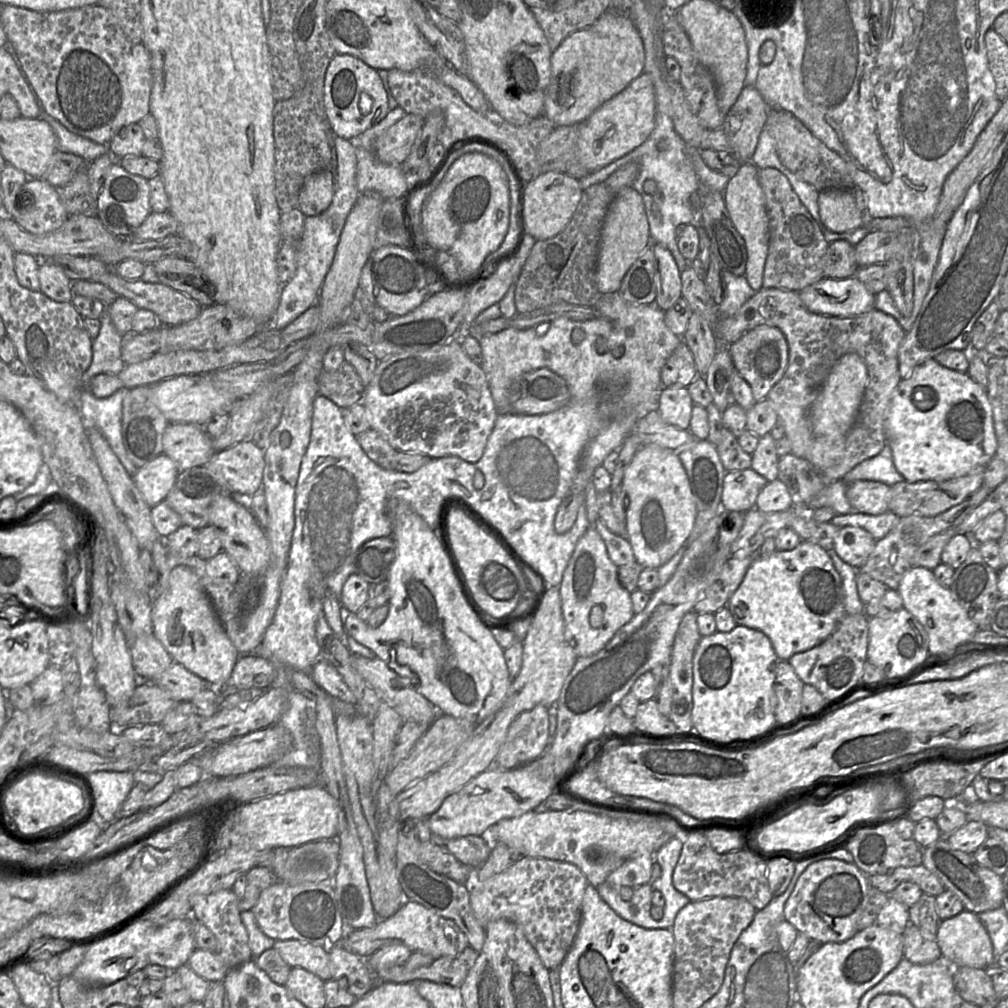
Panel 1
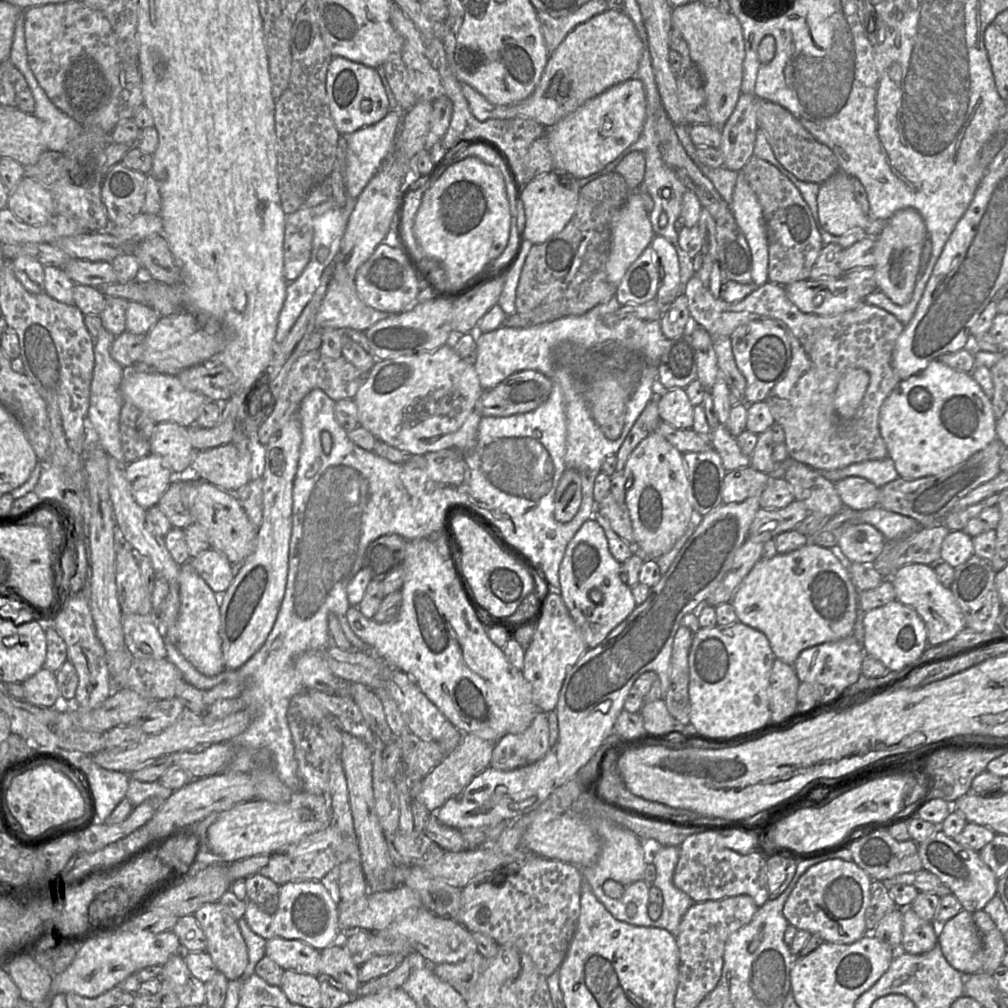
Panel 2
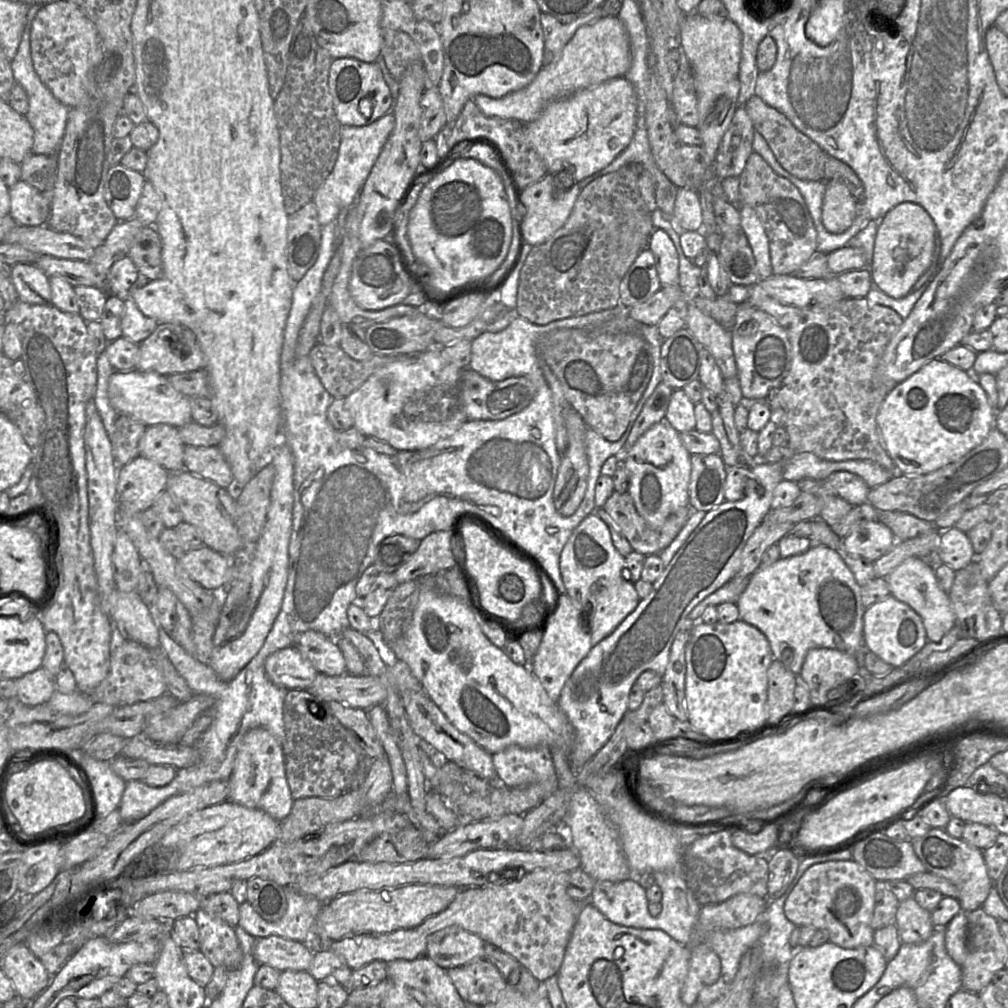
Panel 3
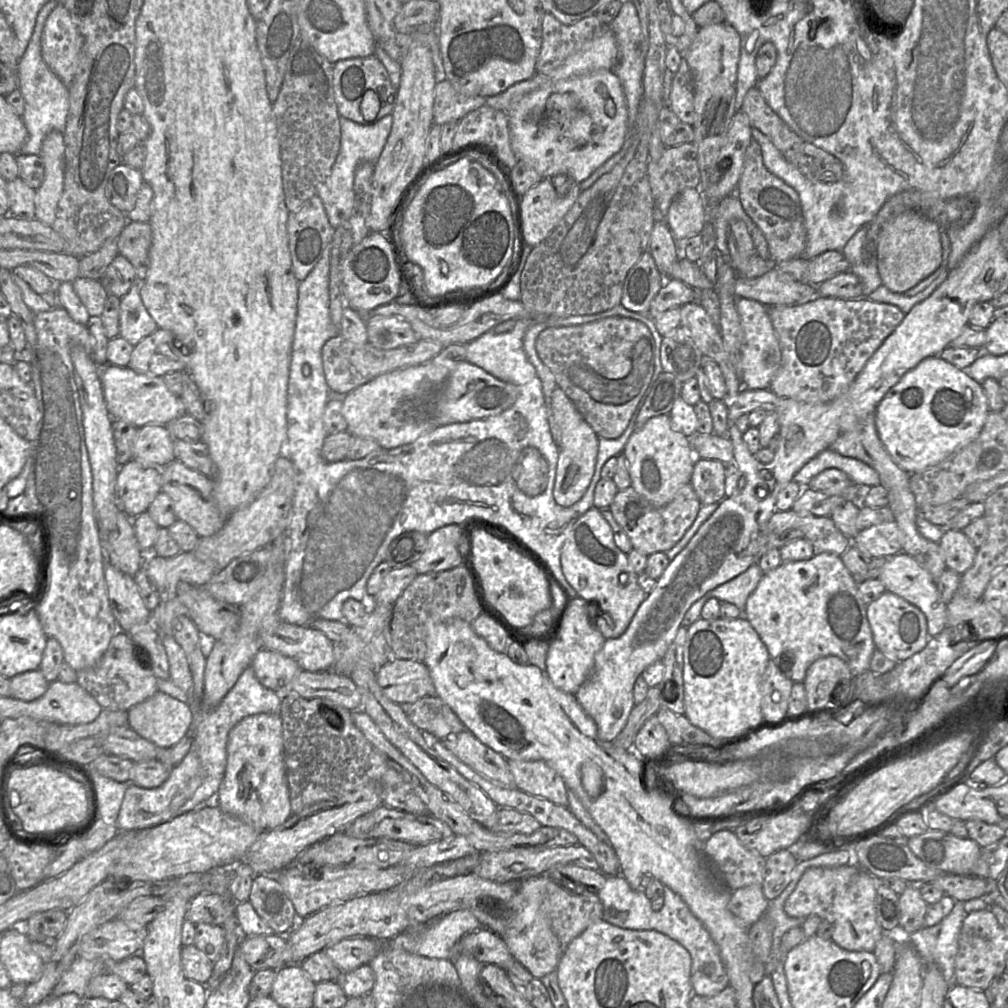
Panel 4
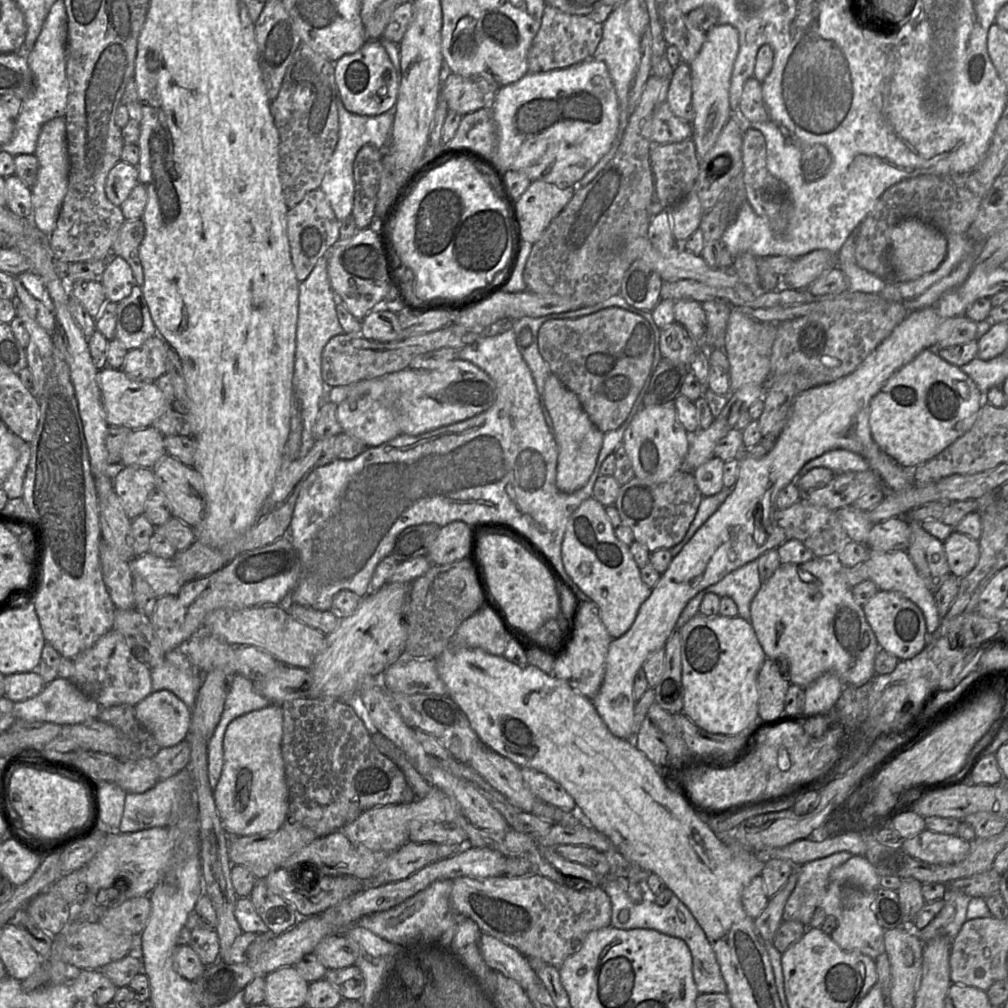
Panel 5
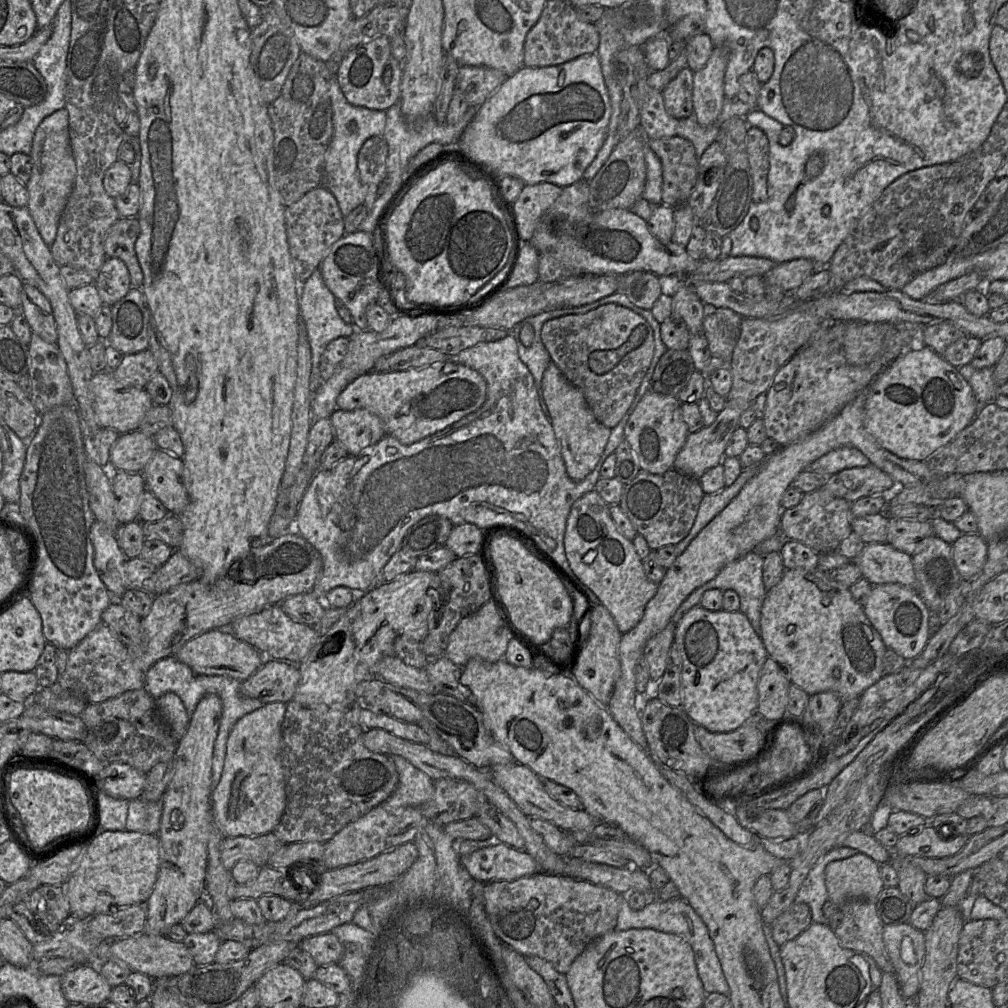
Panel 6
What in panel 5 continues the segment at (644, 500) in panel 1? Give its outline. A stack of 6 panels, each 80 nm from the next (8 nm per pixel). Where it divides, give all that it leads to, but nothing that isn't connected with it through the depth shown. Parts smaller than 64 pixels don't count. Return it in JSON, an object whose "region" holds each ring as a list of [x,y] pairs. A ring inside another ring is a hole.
{"region":[[[674,402],[640,409],[625,430],[622,442],[632,462],[635,477],[660,484],[677,471],[685,469],[684,460],[688,452],[690,436],[691,434],[677,418]]]}

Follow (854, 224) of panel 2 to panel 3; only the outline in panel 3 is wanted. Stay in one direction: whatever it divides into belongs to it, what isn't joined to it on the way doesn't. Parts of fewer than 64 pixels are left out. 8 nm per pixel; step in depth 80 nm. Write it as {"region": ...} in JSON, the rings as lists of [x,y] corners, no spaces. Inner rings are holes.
{"region":[[[829,180],[822,204],[823,225],[833,234],[845,232],[857,215],[857,201],[841,181]]]}

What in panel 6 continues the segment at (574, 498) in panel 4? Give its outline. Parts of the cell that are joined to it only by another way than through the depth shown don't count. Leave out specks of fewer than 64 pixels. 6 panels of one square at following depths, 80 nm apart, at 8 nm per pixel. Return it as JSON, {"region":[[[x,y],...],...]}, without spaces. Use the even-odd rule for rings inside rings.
{"region":[[[552,361],[544,371],[541,388],[550,414],[550,423],[561,447],[566,472],[572,480],[582,481],[594,470],[611,429],[597,421],[581,390],[572,385]]]}

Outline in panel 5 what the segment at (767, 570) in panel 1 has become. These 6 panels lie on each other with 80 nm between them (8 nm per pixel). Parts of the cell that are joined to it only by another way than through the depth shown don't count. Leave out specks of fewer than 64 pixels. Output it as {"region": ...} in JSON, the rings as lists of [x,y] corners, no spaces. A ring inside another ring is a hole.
{"region":[[[814,557],[804,564],[782,564],[764,581],[750,604],[750,624],[767,658],[785,658],[790,668],[790,683],[803,689],[824,673],[834,673],[846,685],[862,686],[876,675],[874,660],[879,645],[865,618],[863,608],[856,603],[852,587],[840,573],[836,557]]]}

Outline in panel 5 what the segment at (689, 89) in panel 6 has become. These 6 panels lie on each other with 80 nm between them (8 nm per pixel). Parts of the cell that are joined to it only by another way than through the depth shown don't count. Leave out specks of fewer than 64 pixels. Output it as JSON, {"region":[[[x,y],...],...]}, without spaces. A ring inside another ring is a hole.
{"region":[[[680,62],[674,69],[667,94],[667,103],[674,115],[692,124],[692,79],[689,64]]]}

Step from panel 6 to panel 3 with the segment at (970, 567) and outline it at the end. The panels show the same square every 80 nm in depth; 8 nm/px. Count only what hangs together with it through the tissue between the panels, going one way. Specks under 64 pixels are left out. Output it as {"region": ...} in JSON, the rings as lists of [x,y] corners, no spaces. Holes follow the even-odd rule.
{"region":[[[951,527],[941,532],[938,546],[938,562],[958,571],[975,559],[972,544],[966,533]]]}

